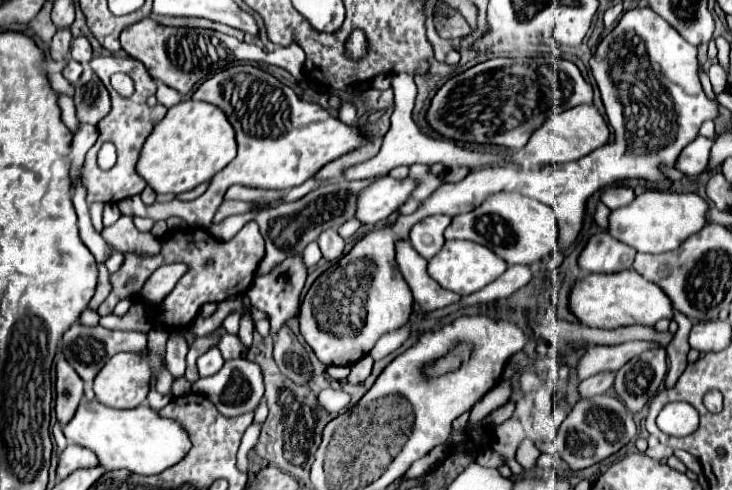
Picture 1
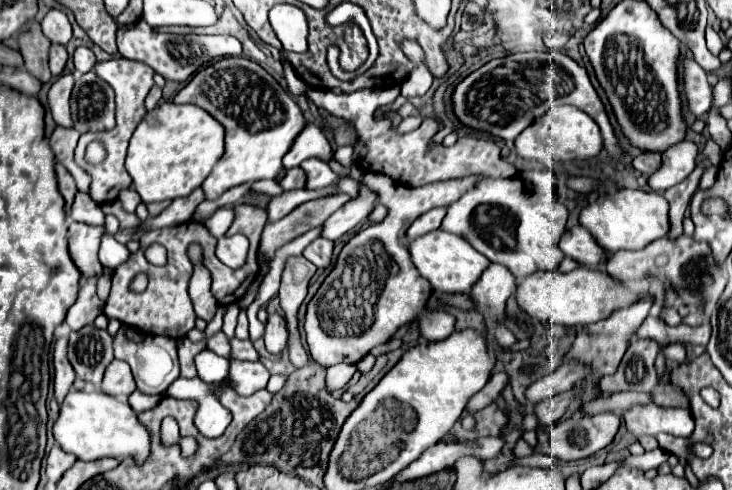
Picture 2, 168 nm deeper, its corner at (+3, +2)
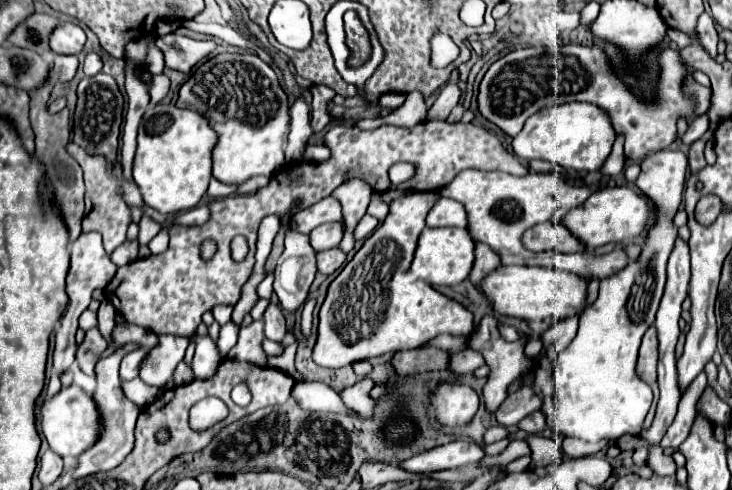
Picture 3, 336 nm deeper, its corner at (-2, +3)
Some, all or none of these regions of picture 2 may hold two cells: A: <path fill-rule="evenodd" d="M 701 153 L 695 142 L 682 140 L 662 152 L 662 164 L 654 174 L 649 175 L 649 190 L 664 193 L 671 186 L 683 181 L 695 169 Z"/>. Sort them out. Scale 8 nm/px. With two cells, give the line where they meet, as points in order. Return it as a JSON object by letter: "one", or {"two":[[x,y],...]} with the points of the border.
{"A":"one"}

